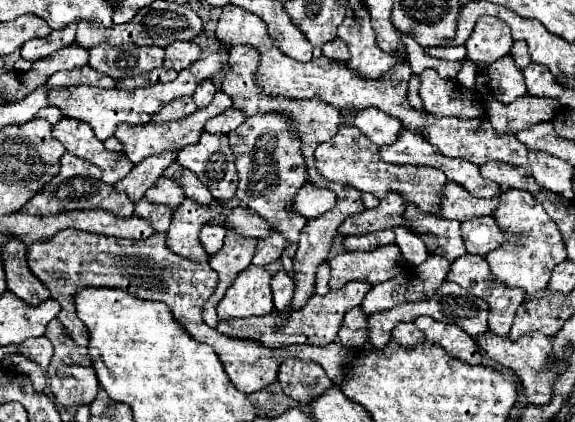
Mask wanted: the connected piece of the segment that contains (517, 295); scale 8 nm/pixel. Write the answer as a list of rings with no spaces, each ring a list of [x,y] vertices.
[[[462,255],[458,257],[452,265],[450,265],[450,273],[446,275],[446,281],[454,281],[458,283],[460,287],[468,289],[472,295],[484,299],[488,305],[490,305],[490,311],[488,311],[488,327],[494,335],[508,335],[510,331],[510,325],[512,325],[512,319],[516,315],[516,309],[518,305],[526,299],[526,293],[522,289],[508,289],[504,283],[496,281],[490,273],[490,267],[486,263],[484,257],[478,257],[478,255]]]

